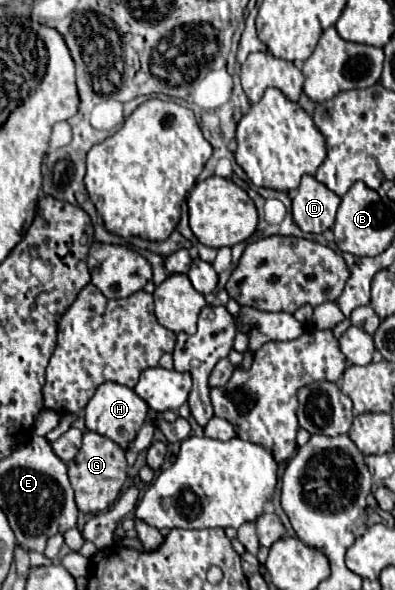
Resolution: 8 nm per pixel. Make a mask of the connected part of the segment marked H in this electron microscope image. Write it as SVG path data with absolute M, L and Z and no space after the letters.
M107 381L107 383L99 385L99 389L95 391L95 395L91 397L91 401L85 407L85 425L87 425L87 429L109 437L111 441L119 443L123 449L137 435L137 431L143 427L145 421L155 423L157 413L133 389L129 389L125 385L119 385L115 381Z

